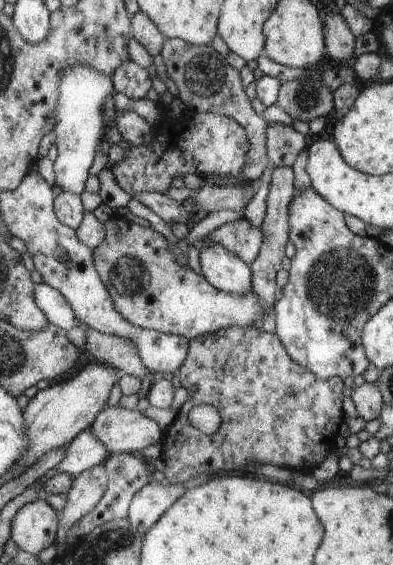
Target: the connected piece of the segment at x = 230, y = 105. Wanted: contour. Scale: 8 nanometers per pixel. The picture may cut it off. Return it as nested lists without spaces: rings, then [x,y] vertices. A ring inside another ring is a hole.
[[[167,38],[160,52],[168,77],[177,85],[178,93],[175,97],[182,101],[188,112],[213,112],[219,116],[228,116],[245,128],[251,140],[251,150],[248,151],[248,166],[244,167],[243,177],[249,181],[257,180],[270,165],[266,148],[268,123],[251,109],[251,101],[245,95],[246,85],[242,77],[239,77],[239,71],[235,71],[225,61],[223,54],[209,44],[198,46],[184,39]]]

